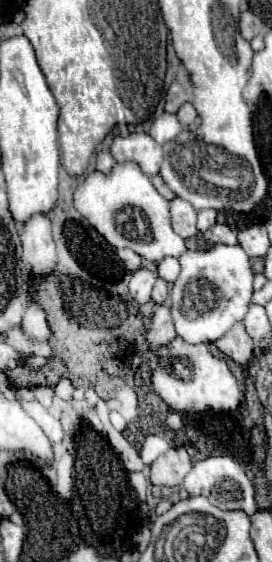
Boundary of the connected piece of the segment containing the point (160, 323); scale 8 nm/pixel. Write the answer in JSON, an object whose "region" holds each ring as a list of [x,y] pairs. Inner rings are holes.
{"region":[[[159,306],[151,318],[151,328],[147,330],[147,342],[151,346],[151,350],[161,348],[163,344],[171,342],[171,338],[175,338],[175,326],[173,326],[173,318],[171,318],[171,308],[169,306]]]}

